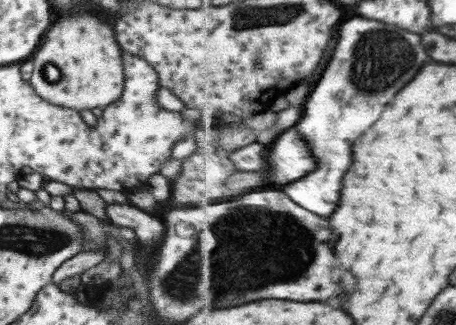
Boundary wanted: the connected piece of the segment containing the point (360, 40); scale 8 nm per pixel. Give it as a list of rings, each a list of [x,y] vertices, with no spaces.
[[[353,18],[341,26],[329,68],[303,105],[305,110],[295,126],[319,160],[317,172],[280,187],[297,204],[319,216],[333,216],[339,206],[343,176],[353,164],[353,144],[379,120],[395,94],[429,62],[421,40],[422,35],[410,30],[368,18]]]

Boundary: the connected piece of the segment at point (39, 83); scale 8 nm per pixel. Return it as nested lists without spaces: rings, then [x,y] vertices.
[[[89,12],[59,16],[49,23],[42,41],[30,56],[32,73],[29,84],[46,102],[76,112],[106,107],[115,102],[123,90],[121,52],[109,24]]]

